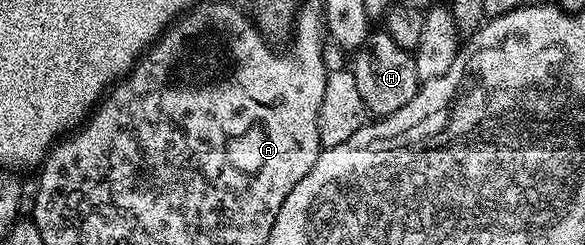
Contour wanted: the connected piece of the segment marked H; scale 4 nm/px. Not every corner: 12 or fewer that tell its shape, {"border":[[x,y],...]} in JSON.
{"border":[[369,33],[350,63],[372,116],[406,108],[422,85],[415,57]]}

